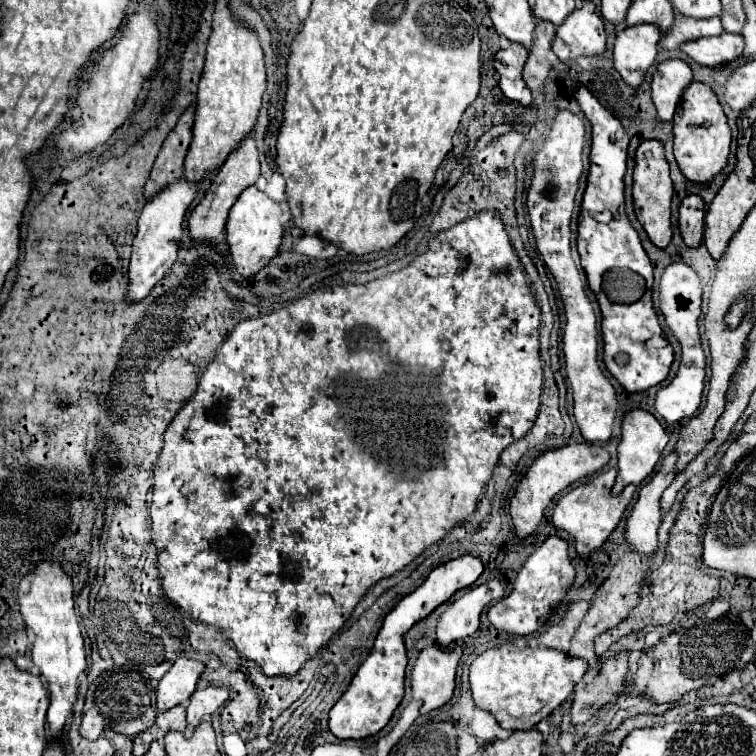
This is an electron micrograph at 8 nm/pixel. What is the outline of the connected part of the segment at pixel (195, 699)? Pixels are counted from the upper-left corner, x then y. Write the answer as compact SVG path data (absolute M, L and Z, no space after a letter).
M208 686L206 690L196 690L186 704L188 726L184 730L184 736L190 738L194 728L200 724L202 716L216 712L226 700L228 700L228 690L224 686Z

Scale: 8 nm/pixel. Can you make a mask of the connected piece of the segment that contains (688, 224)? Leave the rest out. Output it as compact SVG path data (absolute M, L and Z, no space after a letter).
M688 196L680 204L678 216L680 236L686 246L698 248L704 238L704 200L700 196Z

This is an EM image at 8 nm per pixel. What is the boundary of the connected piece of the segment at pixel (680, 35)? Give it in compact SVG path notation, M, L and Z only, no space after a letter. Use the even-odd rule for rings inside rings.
M676 14L672 28L662 34L660 46L664 50L674 50L682 42L686 42L686 40L698 40L698 38L706 38L706 36L718 36L720 32L722 32L722 24L720 24L720 20L716 16L714 18L696 20L696 18L688 18L688 16Z

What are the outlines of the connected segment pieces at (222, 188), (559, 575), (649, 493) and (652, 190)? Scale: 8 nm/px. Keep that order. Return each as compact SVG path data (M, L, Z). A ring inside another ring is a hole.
M248 136L240 144L238 152L228 156L228 160L220 168L220 172L214 176L210 188L206 190L204 198L192 210L192 214L188 218L188 232L190 232L192 242L212 242L212 240L216 240L224 232L224 226L226 226L226 220L228 220L228 212L234 206L234 200L242 194L242 190L252 186L258 180L258 176L260 176L260 160L258 160L256 142L254 142L252 136Z
M550 536L522 566L514 580L514 590L488 610L490 624L506 634L526 636L536 632L552 614L556 604L566 596L574 578L576 570L568 558L568 544L558 536Z
M672 450L664 460L662 468L654 474L654 478L640 490L638 500L628 516L626 538L632 550L650 556L656 550L656 532L662 522L660 496L670 486L676 476L676 450Z
M644 140L636 150L636 168L634 168L634 214L654 246L666 248L672 238L670 228L670 200L672 200L672 180L668 162L664 158L664 148L658 140Z

